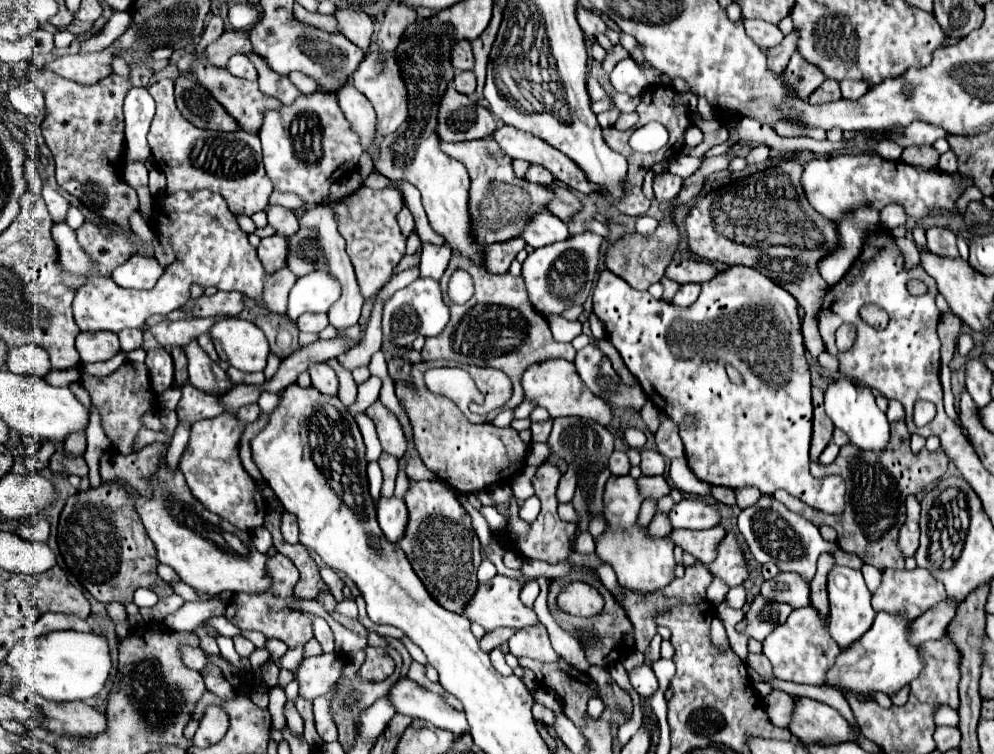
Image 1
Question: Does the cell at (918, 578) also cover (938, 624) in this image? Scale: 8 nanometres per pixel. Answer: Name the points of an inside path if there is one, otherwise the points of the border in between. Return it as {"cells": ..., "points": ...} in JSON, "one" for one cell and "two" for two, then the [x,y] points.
{"cells":"two","points":[[911,621],[918,618],[918,616],[925,614],[930,608],[933,608],[936,604],[939,604],[940,602],[943,602],[947,599]]}

